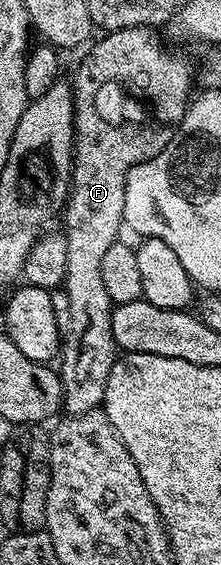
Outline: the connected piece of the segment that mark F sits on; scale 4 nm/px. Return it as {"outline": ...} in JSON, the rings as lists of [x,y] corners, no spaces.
{"outline":[[[134,26],[124,30],[112,30],[102,35],[103,39],[90,43],[87,55],[79,62],[79,67],[75,70],[75,78],[70,79],[71,92],[75,95],[75,158],[71,162],[71,193],[67,195],[65,203],[65,213],[62,215],[61,222],[64,222],[65,233],[67,235],[67,247],[69,252],[65,259],[65,280],[62,289],[69,296],[70,305],[70,327],[61,342],[61,359],[63,363],[57,366],[58,376],[62,382],[62,409],[68,415],[84,414],[90,410],[98,410],[103,405],[105,396],[105,384],[109,380],[109,372],[113,372],[113,364],[117,357],[117,347],[113,340],[113,328],[111,327],[111,312],[113,303],[109,296],[109,291],[105,289],[105,284],[101,281],[101,259],[105,257],[105,252],[115,242],[120,241],[121,234],[119,229],[124,229],[123,213],[125,212],[125,184],[132,168],[157,156],[163,151],[163,142],[155,142],[155,118],[159,122],[171,122],[177,124],[182,121],[183,113],[186,110],[191,94],[191,82],[193,86],[193,66],[191,62],[179,50],[170,50],[161,39],[158,38],[156,31],[150,26]]]}

